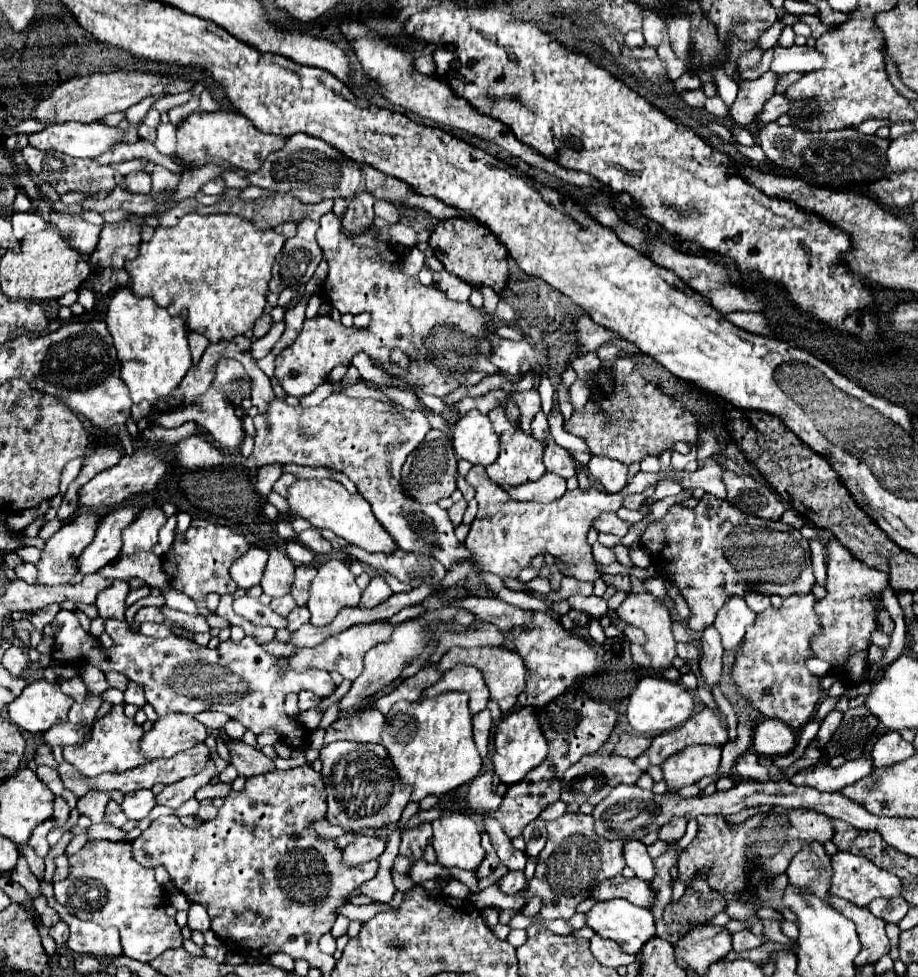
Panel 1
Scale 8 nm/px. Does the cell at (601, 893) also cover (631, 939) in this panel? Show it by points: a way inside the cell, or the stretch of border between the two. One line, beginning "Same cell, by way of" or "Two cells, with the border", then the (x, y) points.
Two cells, with the border (599, 902), (620, 898), (626, 899), (626, 901), (629, 901), (630, 903), (637, 905), (638, 907), (651, 908)

